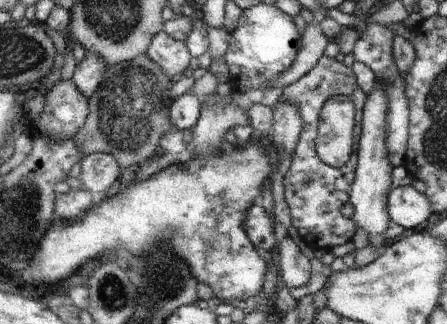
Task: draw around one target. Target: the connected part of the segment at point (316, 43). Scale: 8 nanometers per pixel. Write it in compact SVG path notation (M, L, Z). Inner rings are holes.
M314 20L305 24L301 36L301 46L295 55L293 64L281 72L279 76L275 76L267 87L277 88L279 86L287 86L295 82L301 75L305 74L323 54L323 49L329 41L319 30L317 22Z

